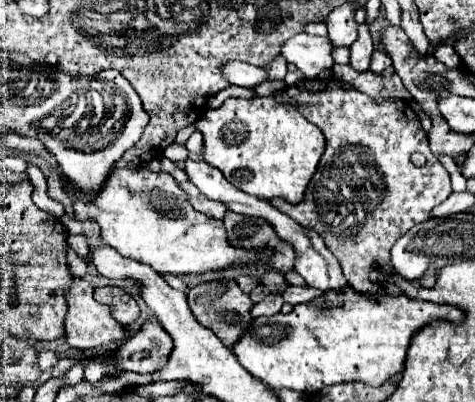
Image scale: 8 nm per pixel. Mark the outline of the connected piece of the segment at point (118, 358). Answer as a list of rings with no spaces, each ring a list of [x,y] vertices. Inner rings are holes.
[[[146,319],[140,331],[128,339],[112,357],[118,367],[134,373],[156,373],[168,363],[172,339],[156,319]]]

